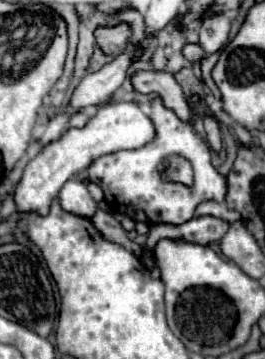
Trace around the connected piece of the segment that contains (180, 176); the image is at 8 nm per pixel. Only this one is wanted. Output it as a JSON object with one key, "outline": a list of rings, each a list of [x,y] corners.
{"outline":[[[171,156],[165,164],[163,164],[163,174],[165,178],[171,178],[173,182],[183,182],[187,186],[191,186],[193,182],[193,170],[191,170],[191,164],[183,158],[175,158]]]}

